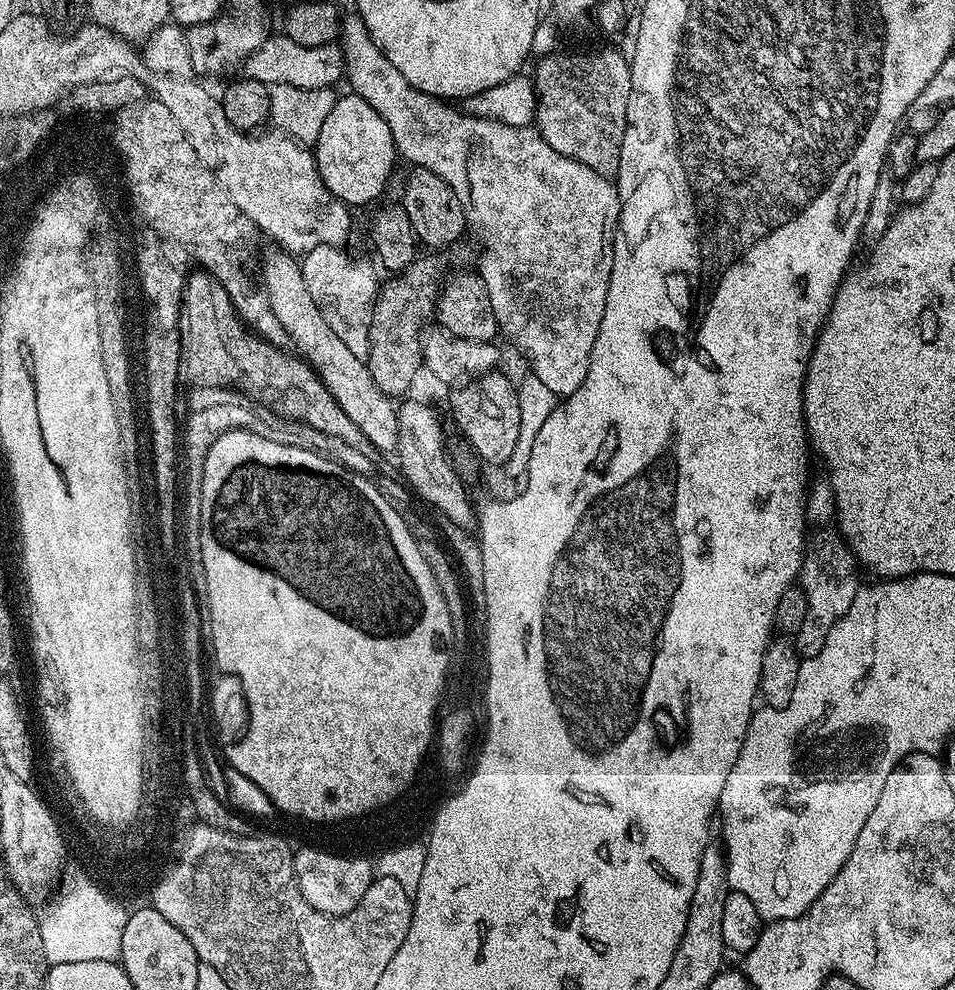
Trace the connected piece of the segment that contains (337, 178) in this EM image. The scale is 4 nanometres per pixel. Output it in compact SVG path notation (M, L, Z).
M355 94L341 95L334 102L334 110L326 117L322 131L314 145L314 155L318 174L330 190L343 204L368 204L384 192L388 179L392 176L392 163L398 160L394 138L390 126L360 96Z

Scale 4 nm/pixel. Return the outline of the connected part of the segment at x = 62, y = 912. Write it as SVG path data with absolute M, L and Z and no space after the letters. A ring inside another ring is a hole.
M68 876L60 897L39 917L40 937L49 965L62 962L119 961L122 930L128 917L105 899L92 884Z

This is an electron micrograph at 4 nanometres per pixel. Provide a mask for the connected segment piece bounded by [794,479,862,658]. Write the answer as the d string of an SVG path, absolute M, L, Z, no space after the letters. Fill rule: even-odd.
M827 479L820 480L817 484L816 481L809 483L804 497L804 518L804 561L800 567L798 586L806 594L806 618L794 634L794 643L801 657L807 658L822 650L834 622L838 622L838 618L846 614L846 610L850 610L850 602L854 602L854 594L862 584L859 574L856 573L856 555L834 523L836 499L832 485Z

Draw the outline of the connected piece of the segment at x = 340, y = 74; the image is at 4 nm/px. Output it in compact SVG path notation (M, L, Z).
M283 34L269 35L266 42L262 42L262 46L258 46L258 50L254 50L254 54L250 54L242 65L243 75L249 80L257 80L263 84L285 84L286 86L298 86L306 90L314 90L315 88L332 88L336 83L345 79L344 71L344 51L340 49L339 43L323 44L322 46L298 46L298 42L294 42L290 37Z

